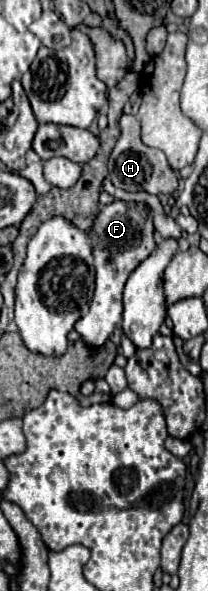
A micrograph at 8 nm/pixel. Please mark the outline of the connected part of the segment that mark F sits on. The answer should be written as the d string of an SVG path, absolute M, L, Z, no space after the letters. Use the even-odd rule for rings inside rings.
M113 201L105 205L95 217L89 231L95 261L95 295L91 299L89 313L75 323L75 331L83 337L85 343L89 343L89 347L101 347L101 343L105 343L113 329L121 323L121 295L125 281L135 271L135 267L155 251L157 245L153 233L153 213L143 203Z

